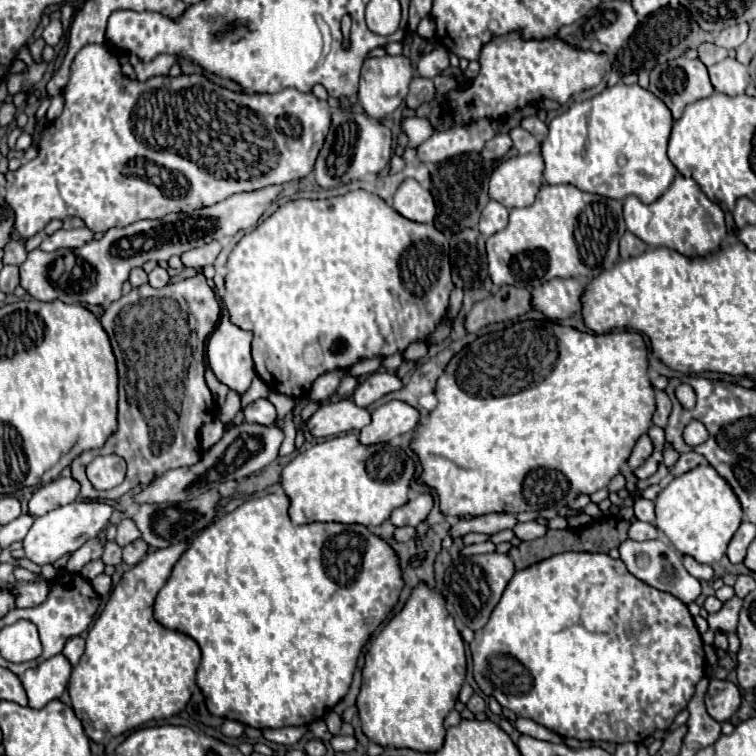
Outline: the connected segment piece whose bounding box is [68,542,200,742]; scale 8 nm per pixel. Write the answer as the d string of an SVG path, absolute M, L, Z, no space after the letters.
M178 542L162 550L152 550L134 568L124 572L122 580L112 590L102 614L88 630L86 652L72 670L68 692L76 716L82 720L86 734L94 742L102 742L104 738L114 738L118 734L134 730L148 720L170 718L184 710L186 702L192 696L192 690L196 686L196 668L200 664L200 648L188 634L168 630L154 620L154 598L158 590L168 582L174 564L186 548L188 542Z

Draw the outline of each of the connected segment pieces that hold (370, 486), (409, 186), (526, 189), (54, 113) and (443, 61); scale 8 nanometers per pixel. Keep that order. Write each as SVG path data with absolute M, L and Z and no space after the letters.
M342 434L300 452L282 470L282 488L290 498L290 520L294 524L342 522L380 526L394 508L408 502L410 480L416 472L414 460L390 444L364 446L356 434Z
M406 178L400 184L394 196L394 208L414 222L432 222L436 216L436 204L430 190L422 188L414 178Z
M522 154L504 160L490 176L490 198L506 208L534 204L542 186L544 160L540 154Z
M54 96L52 98L52 102L50 102L50 108L48 108L48 114L46 114L46 118L48 120L54 120L54 118L58 118L60 114L62 114L62 108L64 108L64 96Z
M438 44L430 54L422 56L422 58L418 60L418 66L416 66L418 74L424 76L424 78L434 78L434 76L438 76L444 68L448 68L448 50L442 48L440 44Z

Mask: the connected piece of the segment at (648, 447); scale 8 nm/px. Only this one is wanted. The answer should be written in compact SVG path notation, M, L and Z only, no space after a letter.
M644 434L638 442L636 442L636 446L634 446L634 450L632 450L632 454L630 454L630 458L628 458L628 464L630 464L630 468L638 468L650 454L652 454L652 450L654 450L654 446L652 446L652 440Z

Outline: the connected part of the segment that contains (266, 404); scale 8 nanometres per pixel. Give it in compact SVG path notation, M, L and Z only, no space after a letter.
M260 398L244 408L244 420L254 422L254 424L262 424L262 426L272 426L272 424L276 424L278 414L276 414L276 408L270 400Z

